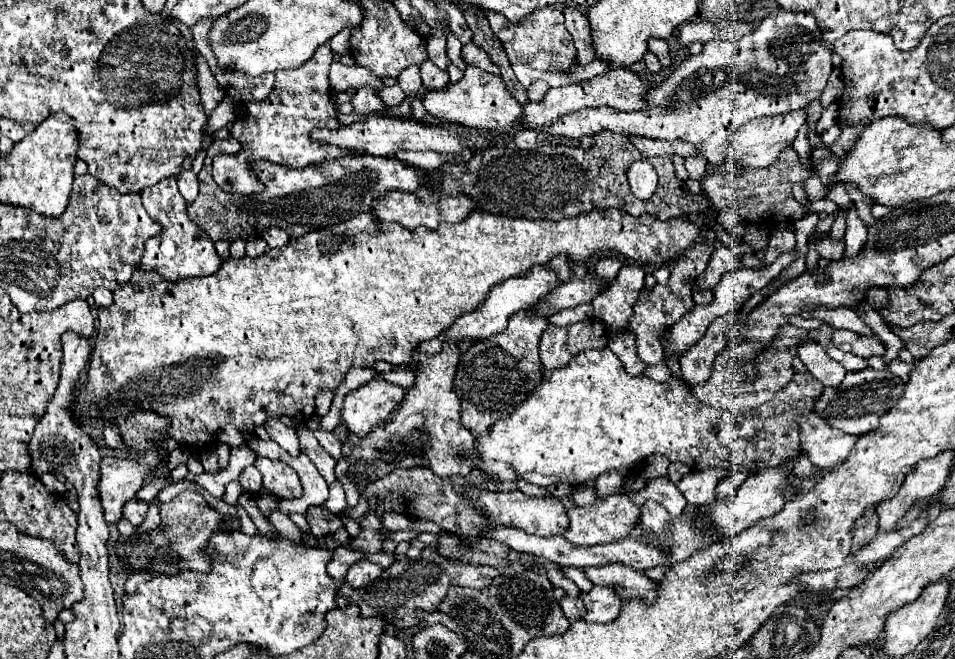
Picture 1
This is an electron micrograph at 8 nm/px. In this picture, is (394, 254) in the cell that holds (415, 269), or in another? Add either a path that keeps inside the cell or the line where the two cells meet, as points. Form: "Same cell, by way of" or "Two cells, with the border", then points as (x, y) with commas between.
Same cell, by way of (401, 269)

